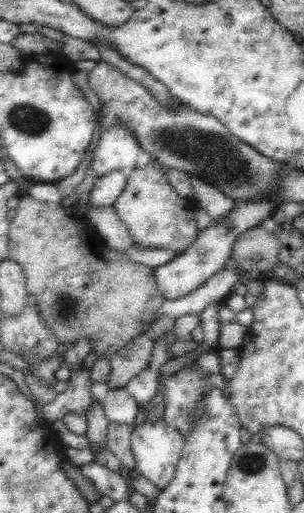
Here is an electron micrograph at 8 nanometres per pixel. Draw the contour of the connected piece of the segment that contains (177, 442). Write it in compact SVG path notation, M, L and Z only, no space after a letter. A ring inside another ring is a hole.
M147 419L141 425L135 426L130 436L130 448L136 460L136 468L139 468L140 476L150 480L160 491L173 480L176 468L181 458L184 447L184 438L175 425L171 425L163 419L149 421Z

